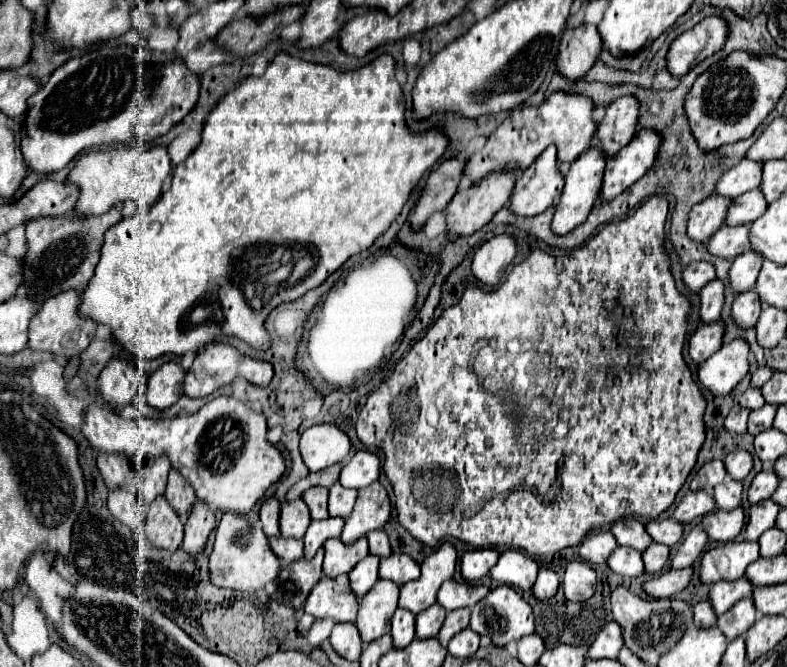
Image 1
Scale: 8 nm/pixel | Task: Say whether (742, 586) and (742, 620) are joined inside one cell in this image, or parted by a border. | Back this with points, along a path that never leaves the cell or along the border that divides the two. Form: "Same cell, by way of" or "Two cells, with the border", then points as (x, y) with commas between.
Two cells, with the border (718, 616), (724, 615), (726, 612), (728, 612), (729, 609), (732, 609), (733, 605), (737, 604), (737, 601), (740, 601), (745, 597), (752, 597)

